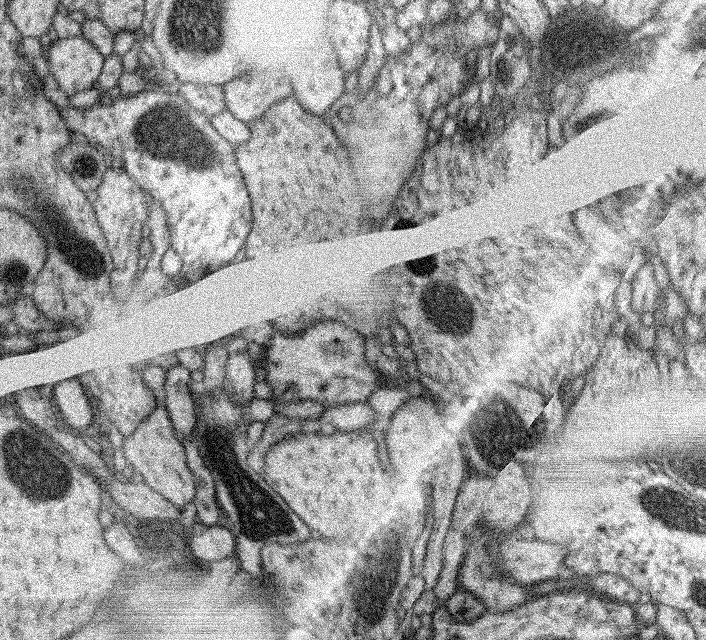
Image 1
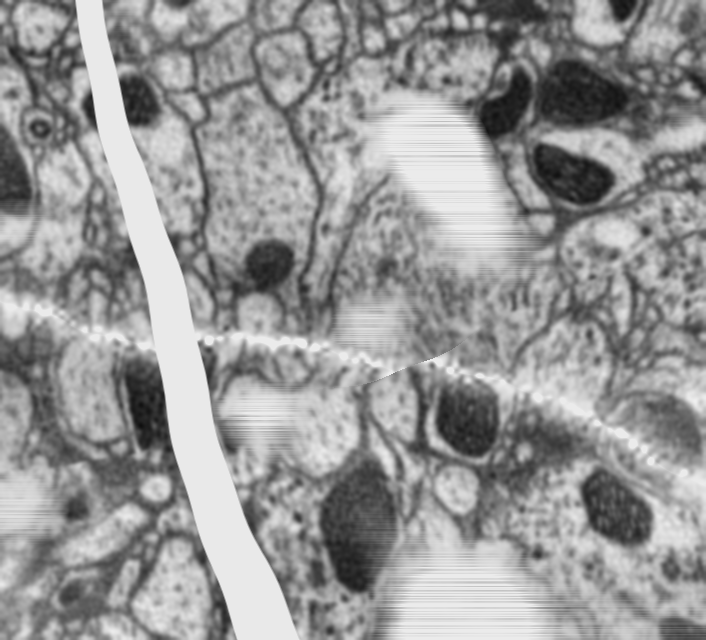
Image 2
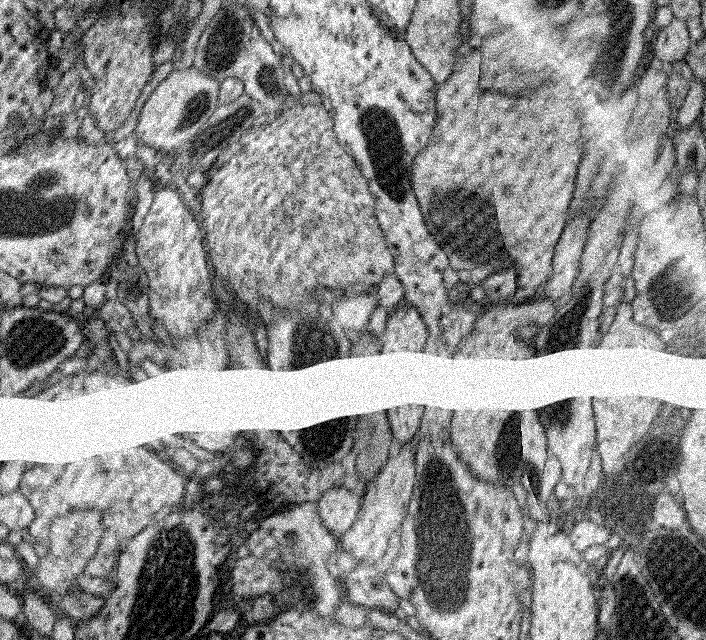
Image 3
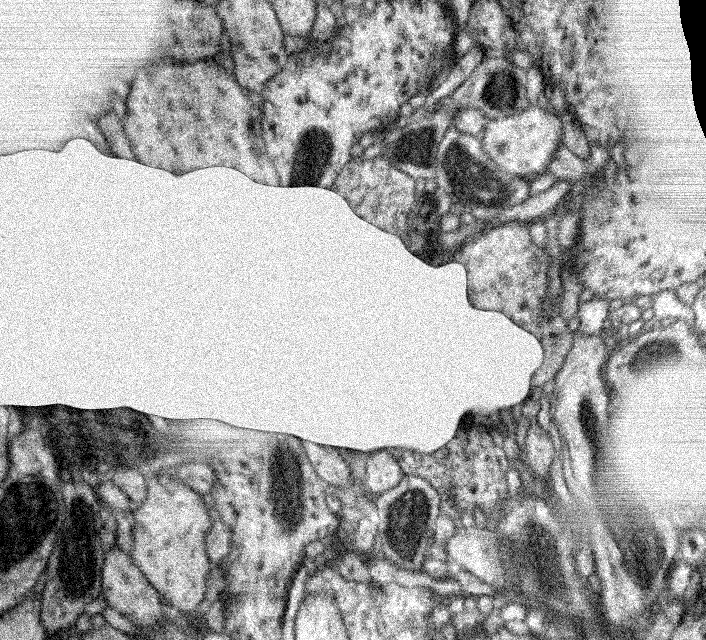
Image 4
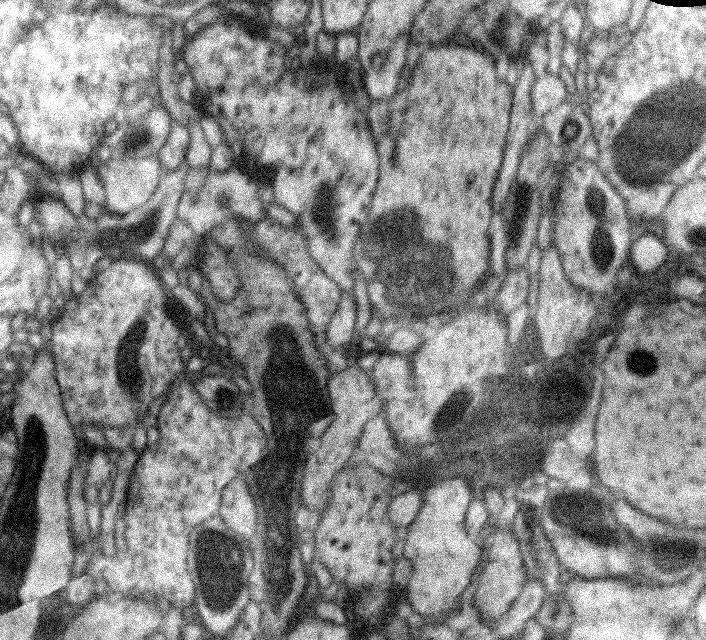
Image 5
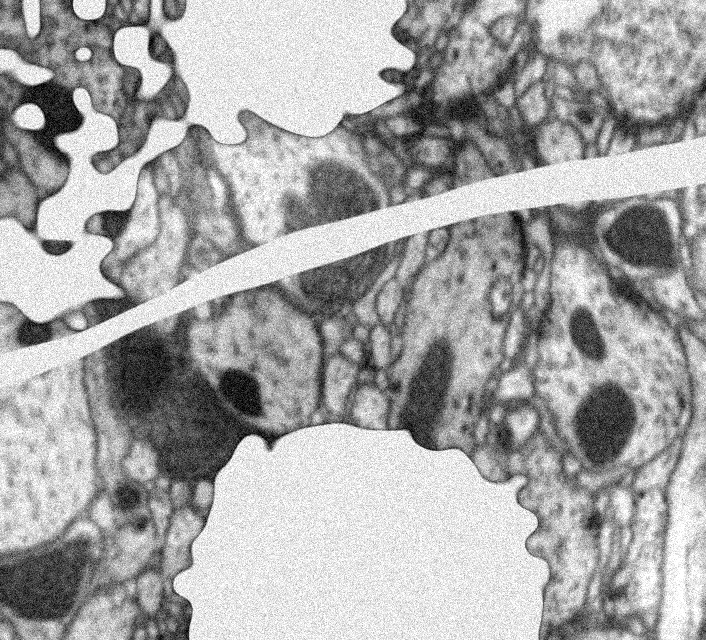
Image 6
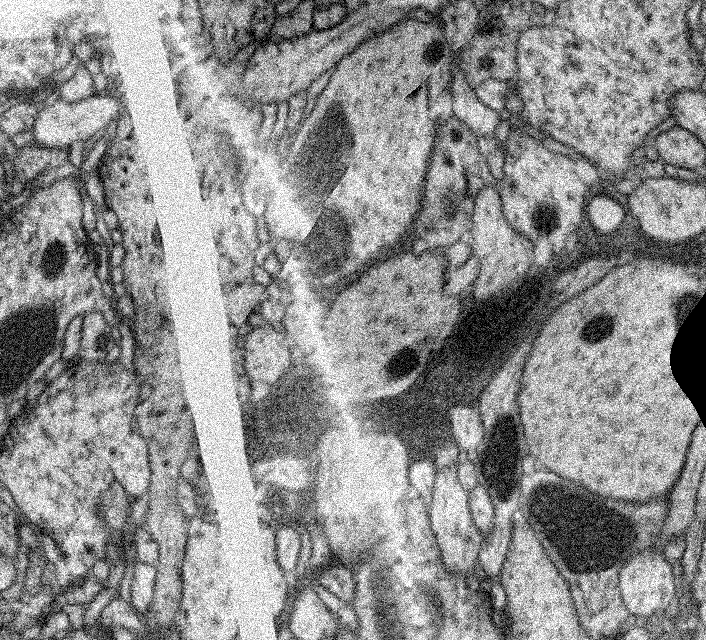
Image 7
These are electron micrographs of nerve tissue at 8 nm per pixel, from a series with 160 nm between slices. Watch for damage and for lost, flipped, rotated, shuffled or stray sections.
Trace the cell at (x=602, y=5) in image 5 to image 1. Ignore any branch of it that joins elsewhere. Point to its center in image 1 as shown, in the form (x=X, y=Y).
(x=76, y=65)

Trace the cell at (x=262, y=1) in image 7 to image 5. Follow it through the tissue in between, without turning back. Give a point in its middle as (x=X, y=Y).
(x=288, y=2)

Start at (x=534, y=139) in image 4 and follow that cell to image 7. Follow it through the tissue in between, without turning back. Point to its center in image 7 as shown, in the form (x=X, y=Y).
(x=68, y=122)

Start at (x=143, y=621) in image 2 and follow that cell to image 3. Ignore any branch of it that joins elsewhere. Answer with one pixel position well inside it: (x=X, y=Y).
(x=567, y=618)

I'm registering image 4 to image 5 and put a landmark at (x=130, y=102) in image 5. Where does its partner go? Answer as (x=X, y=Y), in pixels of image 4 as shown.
(x=523, y=69)

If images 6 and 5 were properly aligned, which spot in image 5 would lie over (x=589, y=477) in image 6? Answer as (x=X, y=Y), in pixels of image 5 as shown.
(x=135, y=443)

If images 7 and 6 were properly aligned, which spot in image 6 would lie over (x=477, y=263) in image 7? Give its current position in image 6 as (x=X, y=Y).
(x=180, y=261)

